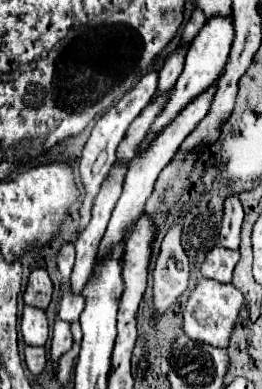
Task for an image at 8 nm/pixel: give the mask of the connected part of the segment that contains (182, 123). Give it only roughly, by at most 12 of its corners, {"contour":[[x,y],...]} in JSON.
{"contour":[[216,85],[196,97],[128,163],[98,255],[142,215],[154,181],[206,115]]}

